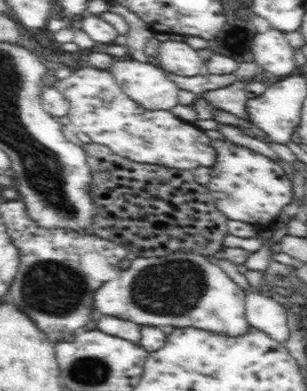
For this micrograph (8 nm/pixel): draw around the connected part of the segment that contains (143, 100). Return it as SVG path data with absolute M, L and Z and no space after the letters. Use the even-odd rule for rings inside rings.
M126 57L115 59L108 69L123 92L146 110L170 110L179 105L179 87L151 62Z

